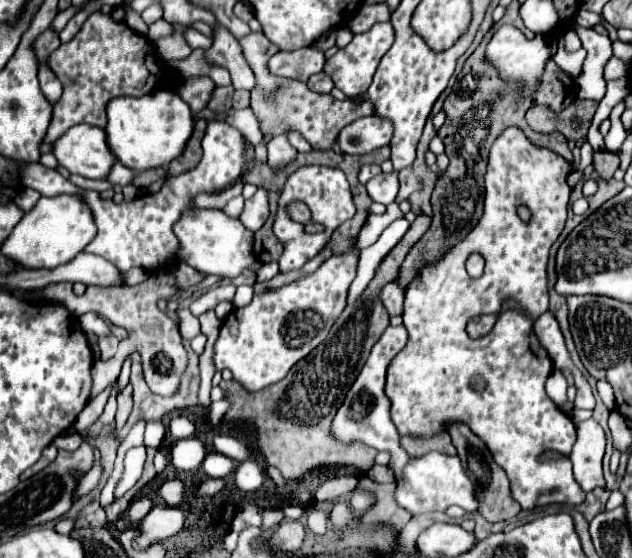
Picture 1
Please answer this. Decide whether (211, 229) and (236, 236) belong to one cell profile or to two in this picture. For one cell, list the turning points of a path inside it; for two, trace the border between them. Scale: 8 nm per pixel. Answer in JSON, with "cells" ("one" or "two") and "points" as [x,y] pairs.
{"cells":"one","points":[[224,232]]}

